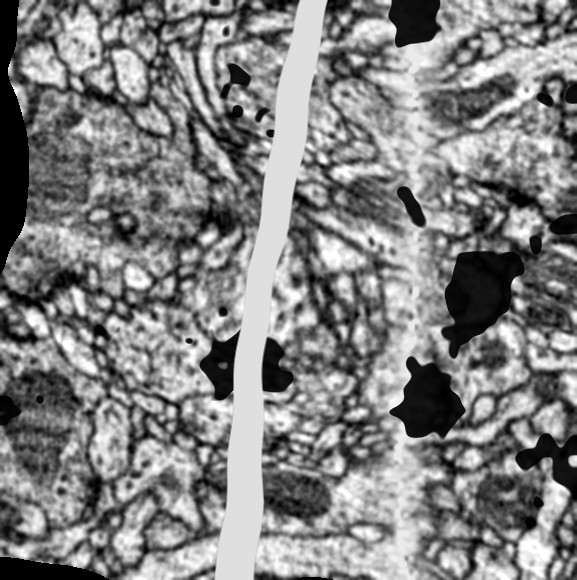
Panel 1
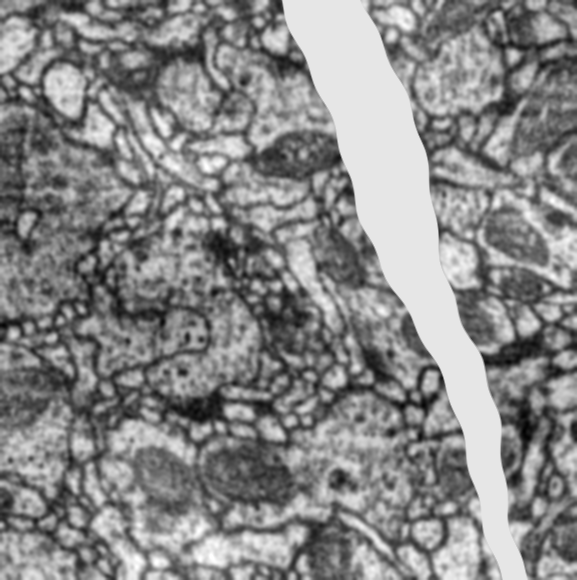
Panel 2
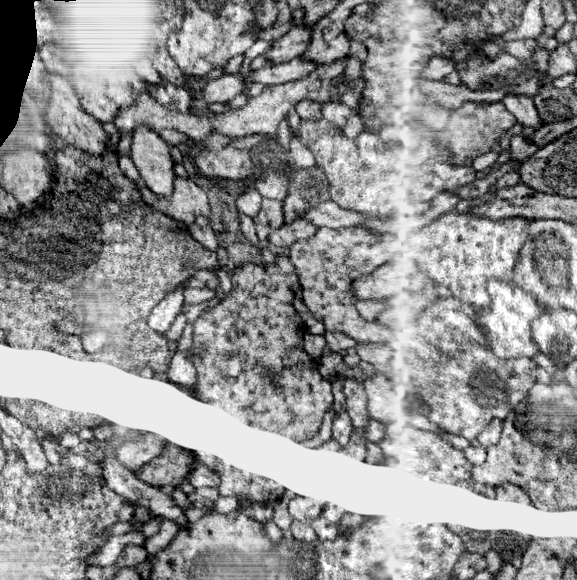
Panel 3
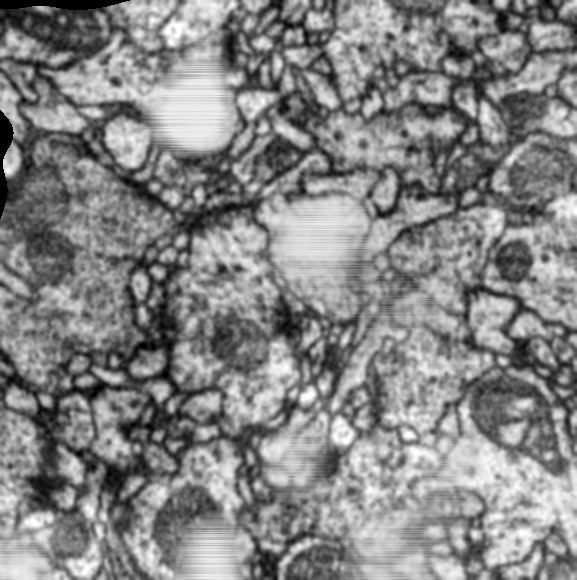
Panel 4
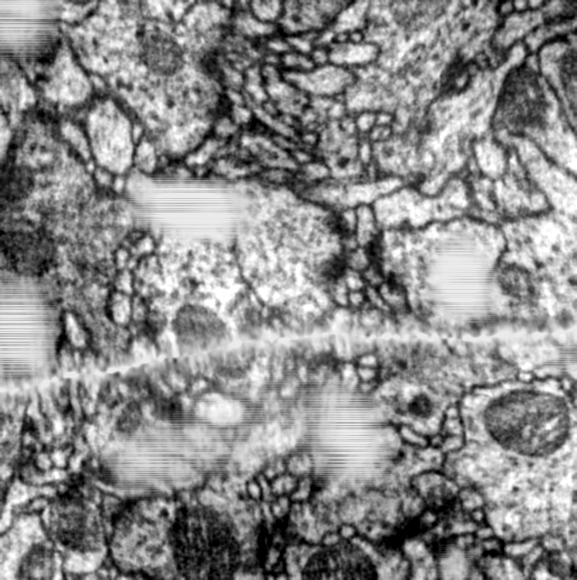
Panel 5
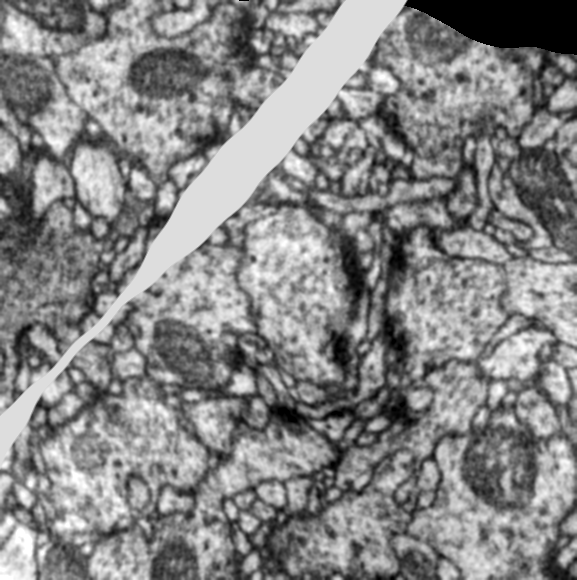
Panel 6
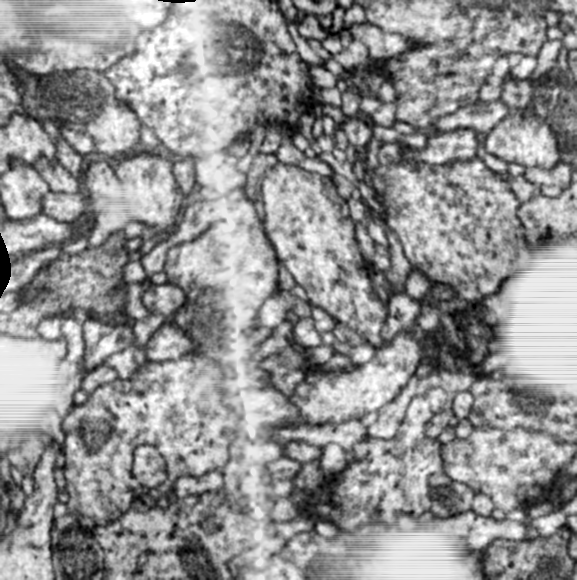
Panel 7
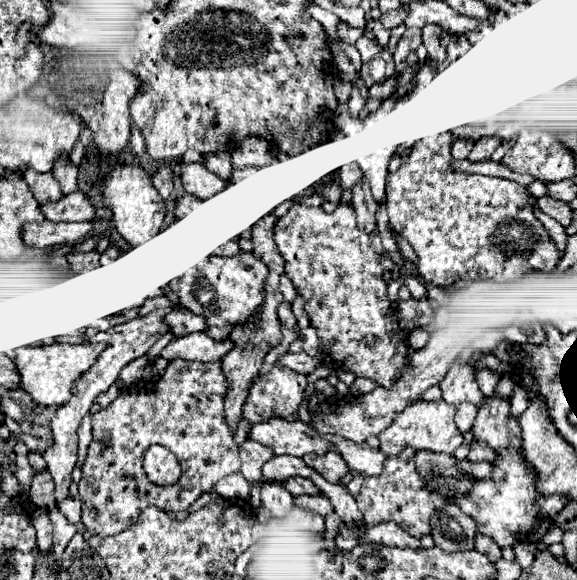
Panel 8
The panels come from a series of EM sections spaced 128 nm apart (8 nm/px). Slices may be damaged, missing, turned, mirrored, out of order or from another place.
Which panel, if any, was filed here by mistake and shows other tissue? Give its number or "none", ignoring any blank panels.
none

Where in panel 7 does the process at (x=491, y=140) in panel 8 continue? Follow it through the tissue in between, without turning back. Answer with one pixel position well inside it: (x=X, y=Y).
(x=458, y=144)

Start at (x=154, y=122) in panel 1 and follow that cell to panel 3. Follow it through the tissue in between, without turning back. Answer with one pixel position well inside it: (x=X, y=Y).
(x=191, y=202)

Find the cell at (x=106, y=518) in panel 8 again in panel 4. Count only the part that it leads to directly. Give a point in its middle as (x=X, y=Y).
(x=117, y=411)

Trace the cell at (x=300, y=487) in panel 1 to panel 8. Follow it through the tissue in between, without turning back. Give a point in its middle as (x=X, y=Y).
(x=397, y=496)

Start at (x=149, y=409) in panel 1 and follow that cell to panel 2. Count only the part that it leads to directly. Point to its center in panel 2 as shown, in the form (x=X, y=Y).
(x=131, y=379)

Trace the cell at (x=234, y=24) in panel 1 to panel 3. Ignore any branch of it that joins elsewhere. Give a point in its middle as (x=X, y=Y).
(x=295, y=43)

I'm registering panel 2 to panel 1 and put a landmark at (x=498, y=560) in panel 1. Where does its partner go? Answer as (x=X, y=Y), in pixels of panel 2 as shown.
(x=460, y=521)

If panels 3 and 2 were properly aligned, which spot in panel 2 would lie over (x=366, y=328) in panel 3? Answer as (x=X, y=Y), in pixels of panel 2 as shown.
(x=291, y=261)

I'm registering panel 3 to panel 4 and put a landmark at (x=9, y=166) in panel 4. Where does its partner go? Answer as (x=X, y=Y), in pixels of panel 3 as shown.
(x=43, y=195)

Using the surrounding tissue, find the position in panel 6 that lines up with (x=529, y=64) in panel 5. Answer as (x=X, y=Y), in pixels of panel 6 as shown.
(x=543, y=147)

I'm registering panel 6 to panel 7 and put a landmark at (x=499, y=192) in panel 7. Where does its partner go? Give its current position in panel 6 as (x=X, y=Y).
(x=491, y=257)

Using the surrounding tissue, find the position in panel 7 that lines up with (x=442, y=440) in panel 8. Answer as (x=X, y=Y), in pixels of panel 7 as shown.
(x=445, y=419)

